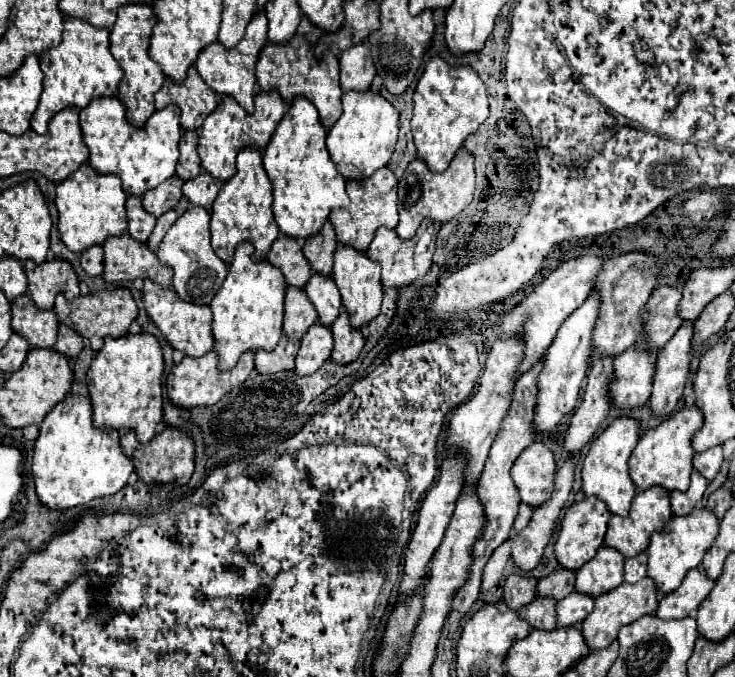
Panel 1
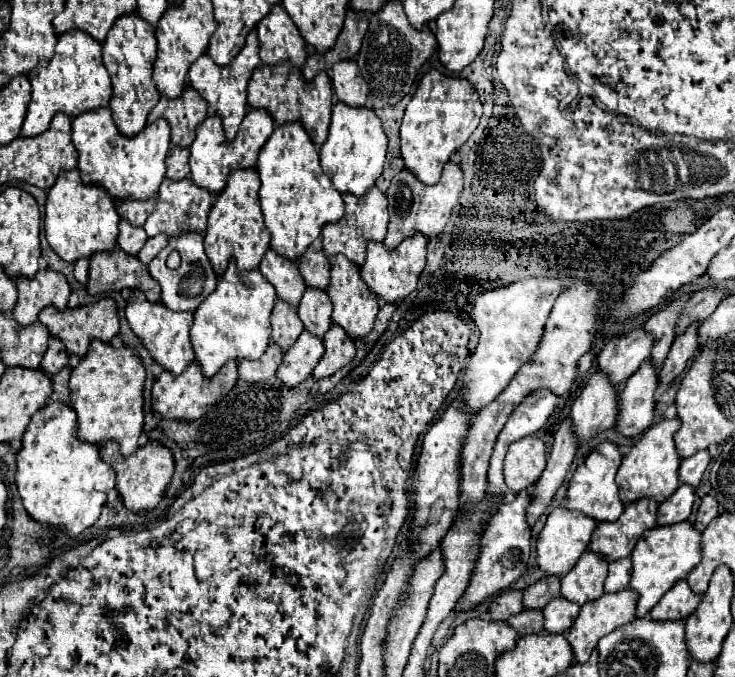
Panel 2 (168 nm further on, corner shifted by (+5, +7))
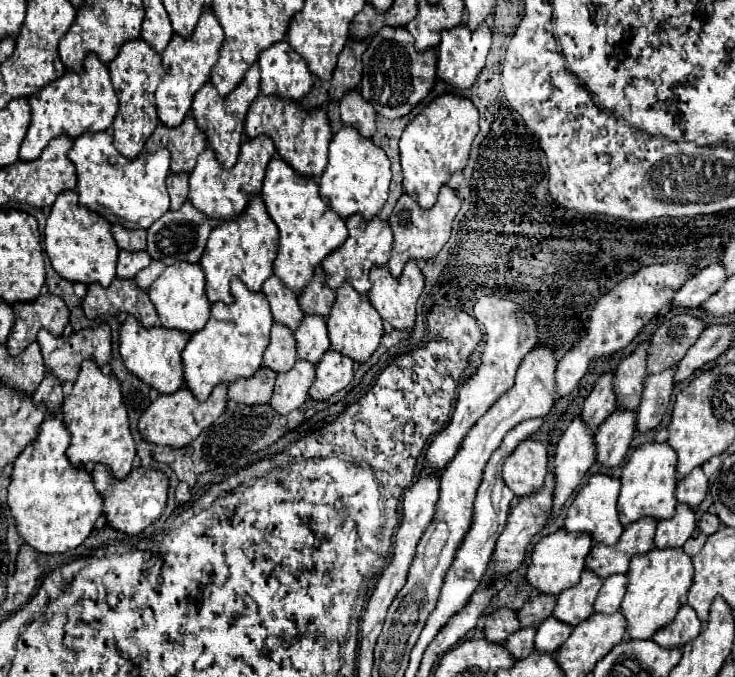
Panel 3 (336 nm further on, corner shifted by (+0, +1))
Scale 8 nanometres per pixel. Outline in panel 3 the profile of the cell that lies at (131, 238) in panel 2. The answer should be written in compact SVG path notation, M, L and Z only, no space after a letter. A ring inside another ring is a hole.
M119 253L119 263L117 263L117 277L121 279L133 279L143 267L147 267L151 261L149 253Z

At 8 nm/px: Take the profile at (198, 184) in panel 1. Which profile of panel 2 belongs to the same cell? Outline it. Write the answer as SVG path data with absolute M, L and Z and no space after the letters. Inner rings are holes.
M186 177L182 181L170 181L164 179L164 183L160 185L160 195L158 195L158 203L152 211L152 215L148 217L144 231L148 233L148 237L156 237L156 235L166 235L168 239L186 235L186 233L206 233L206 219L208 219L208 211L212 205L212 195L196 185L192 185L192 181Z

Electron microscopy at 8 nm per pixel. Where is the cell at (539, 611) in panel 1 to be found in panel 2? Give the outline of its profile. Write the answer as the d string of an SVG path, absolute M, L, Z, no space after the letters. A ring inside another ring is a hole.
M524 609L520 615L514 615L512 619L508 619L508 625L518 631L518 637L524 637L532 633L542 633L544 617L542 617L542 611Z

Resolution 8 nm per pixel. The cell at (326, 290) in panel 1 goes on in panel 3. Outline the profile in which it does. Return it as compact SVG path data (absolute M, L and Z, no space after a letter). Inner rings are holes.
M305 315L299 329L295 331L297 339L297 357L307 359L311 363L319 363L321 355L329 349L329 333L327 319L317 315Z

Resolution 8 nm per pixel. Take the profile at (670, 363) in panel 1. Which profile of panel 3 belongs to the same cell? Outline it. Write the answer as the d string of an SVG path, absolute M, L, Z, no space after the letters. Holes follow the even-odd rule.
M615 409L597 429L597 461L615 467L623 461L631 449L631 441L637 433L637 411Z

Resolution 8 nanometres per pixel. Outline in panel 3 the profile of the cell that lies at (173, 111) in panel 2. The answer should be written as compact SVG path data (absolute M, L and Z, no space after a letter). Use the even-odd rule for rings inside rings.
M189 113L181 125L167 127L163 123L157 125L153 135L145 143L145 151L157 151L159 147L167 147L171 153L171 171L191 173L199 153L207 147L205 133L199 129L197 121L193 121L193 115Z

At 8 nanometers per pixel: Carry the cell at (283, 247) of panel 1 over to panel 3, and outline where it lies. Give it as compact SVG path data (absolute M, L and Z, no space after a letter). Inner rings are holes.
M275 273L263 283L263 289L265 297L269 299L271 303L271 313L273 313L273 319L277 323L283 323L287 325L289 329L297 329L301 319L303 319L303 311L299 307L299 301L297 301L297 295L287 287L283 285L283 281L279 281L275 277Z

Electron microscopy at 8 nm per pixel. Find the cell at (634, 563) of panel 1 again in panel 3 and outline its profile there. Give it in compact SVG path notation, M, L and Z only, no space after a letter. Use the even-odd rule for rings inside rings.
M617 573L613 577L607 577L603 581L603 587L597 595L595 601L595 611L599 613L615 613L621 609L621 597L625 597L625 585L627 585L627 575Z

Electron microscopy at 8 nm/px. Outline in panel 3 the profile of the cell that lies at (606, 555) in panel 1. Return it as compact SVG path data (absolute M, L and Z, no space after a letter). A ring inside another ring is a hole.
M585 569L581 573L581 581L575 587L569 587L563 593L559 593L553 617L573 627L579 625L581 621L591 617L593 601L597 599L601 585L603 581L591 569Z

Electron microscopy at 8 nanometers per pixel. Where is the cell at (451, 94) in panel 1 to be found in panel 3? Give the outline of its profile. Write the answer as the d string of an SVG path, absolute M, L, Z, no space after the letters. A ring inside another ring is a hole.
M451 93L435 97L411 123L407 123L399 149L403 167L403 189L421 207L431 207L437 201L439 189L449 177L467 165L471 143L479 133L479 111L467 97Z

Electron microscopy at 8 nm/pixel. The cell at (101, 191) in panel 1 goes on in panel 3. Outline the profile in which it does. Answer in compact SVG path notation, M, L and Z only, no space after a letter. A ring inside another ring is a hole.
M67 189L65 193L57 195L57 201L51 207L51 213L47 217L45 225L45 251L51 259L53 269L67 281L73 283L101 283L103 287L109 287L115 279L115 267L117 267L117 243L111 235L111 225L97 213L89 213L83 205L79 205L77 191Z

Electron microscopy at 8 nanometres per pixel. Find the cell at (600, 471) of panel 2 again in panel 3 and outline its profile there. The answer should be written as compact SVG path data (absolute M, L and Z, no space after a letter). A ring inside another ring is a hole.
M593 473L593 477L589 479L589 483L579 489L579 493L575 495L571 507L567 509L565 529L567 531L587 531L587 533L591 533L591 537L595 541L601 541L605 545L615 545L617 539L621 537L623 529L625 529L619 523L619 517L617 517L619 485L621 485L621 481L617 477L613 477L613 475Z

